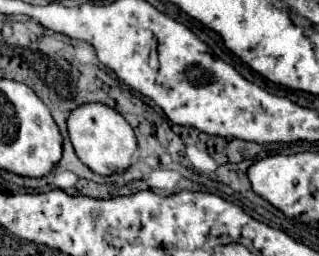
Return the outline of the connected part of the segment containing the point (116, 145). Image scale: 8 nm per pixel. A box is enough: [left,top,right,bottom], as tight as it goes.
[68,103,136,175]

